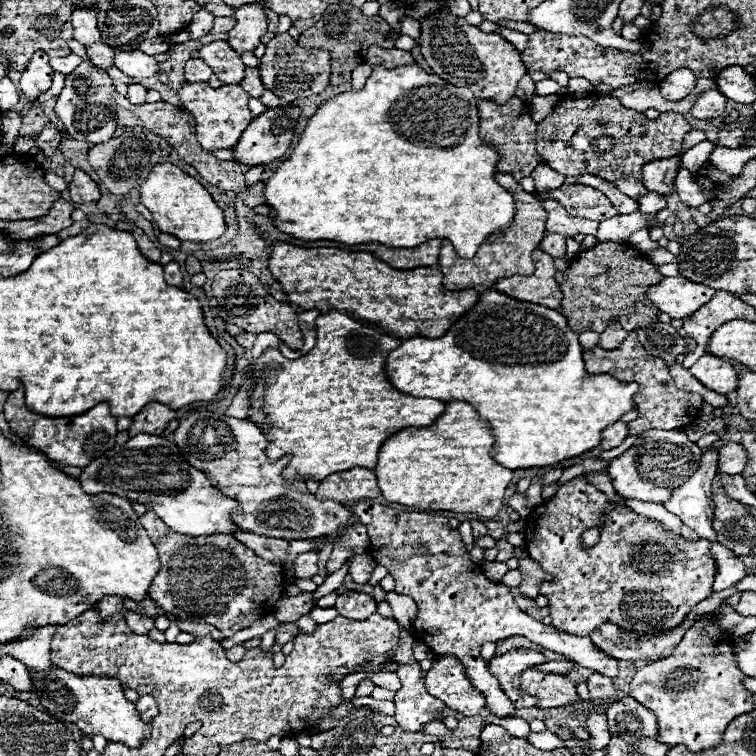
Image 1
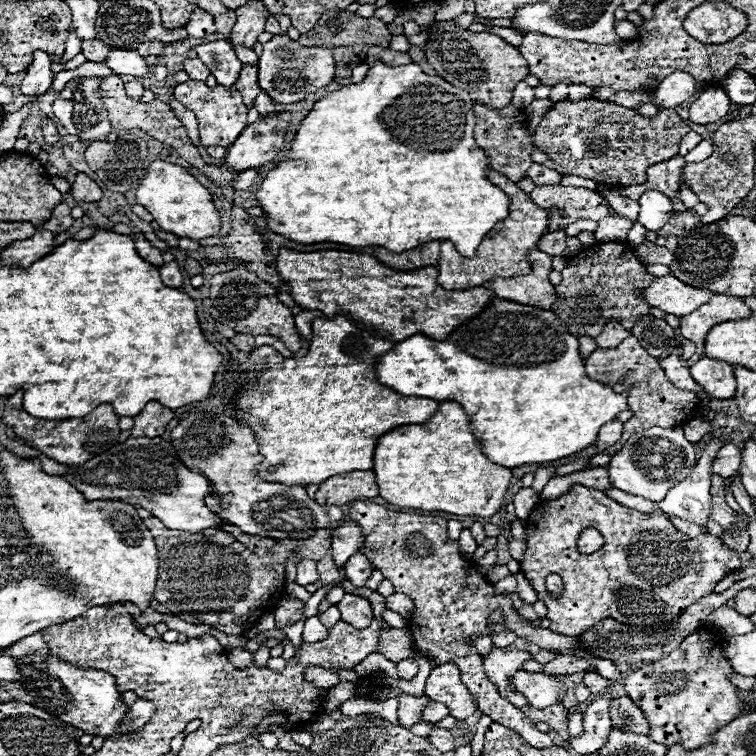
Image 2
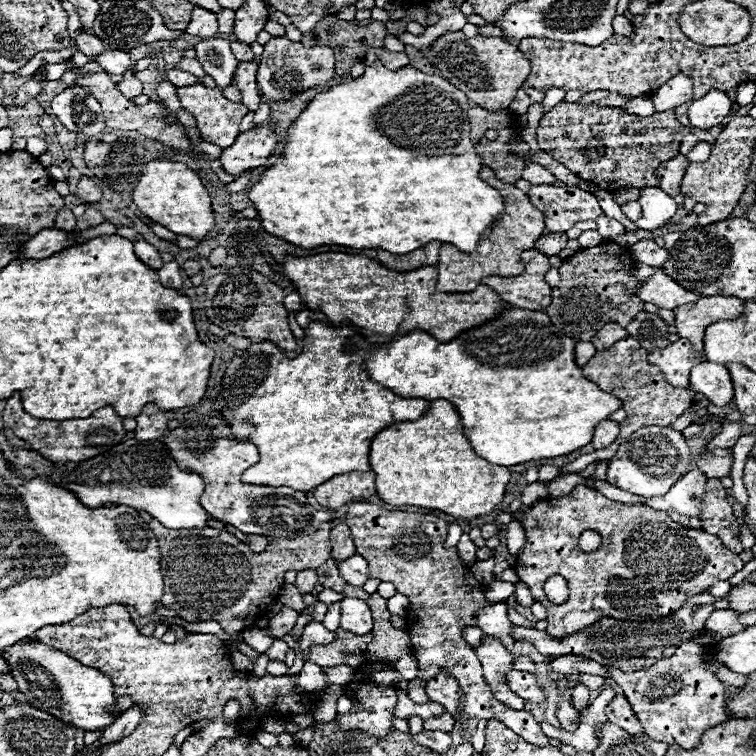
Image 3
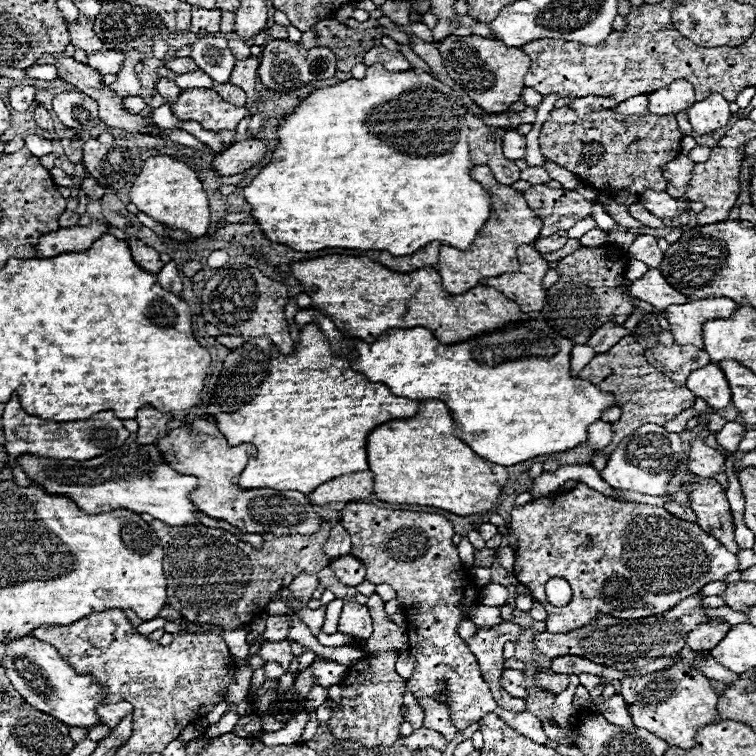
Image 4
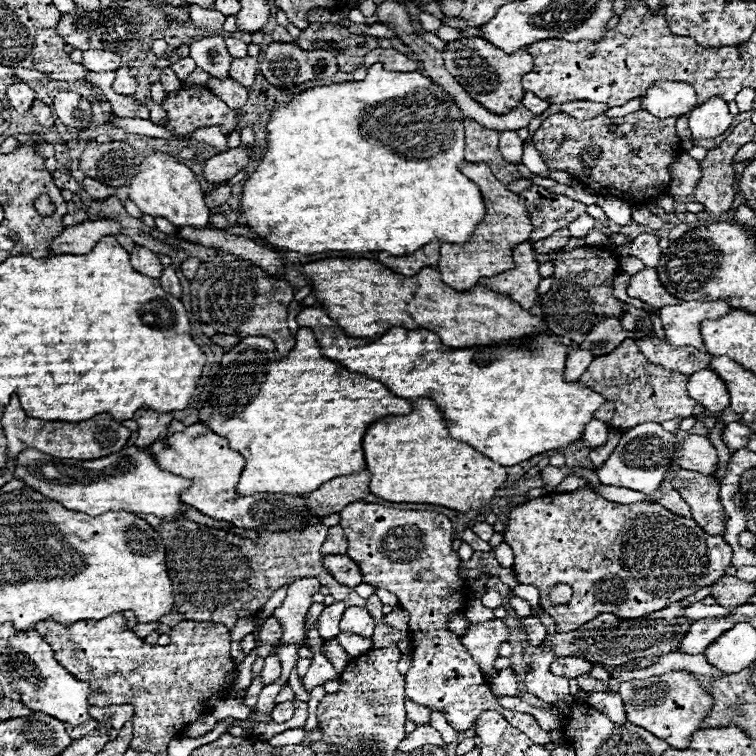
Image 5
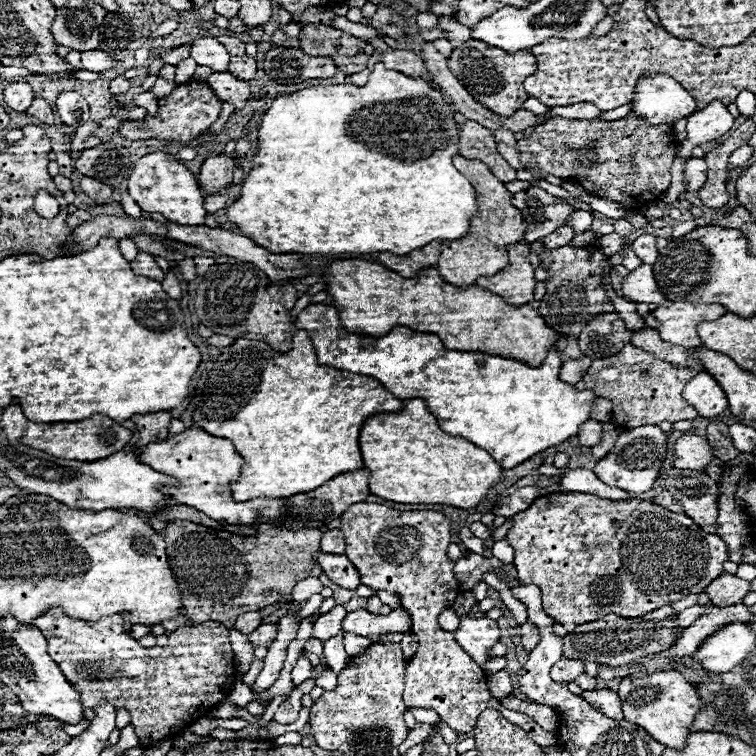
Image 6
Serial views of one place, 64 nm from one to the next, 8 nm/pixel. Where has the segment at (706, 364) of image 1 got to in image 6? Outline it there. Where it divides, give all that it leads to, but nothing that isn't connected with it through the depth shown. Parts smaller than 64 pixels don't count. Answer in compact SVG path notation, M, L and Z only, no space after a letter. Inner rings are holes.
M698 372L686 384L684 398L704 418L714 418L728 408L728 400L726 400L726 394L724 394L722 386L718 386L718 382L706 372Z

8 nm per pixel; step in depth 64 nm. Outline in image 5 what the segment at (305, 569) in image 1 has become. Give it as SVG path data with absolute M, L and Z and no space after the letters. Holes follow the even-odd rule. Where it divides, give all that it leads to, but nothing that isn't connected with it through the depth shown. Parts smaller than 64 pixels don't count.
M298 578L288 586L288 594L272 614L280 618L284 630L304 630L304 616L312 604L312 594L320 590L316 578Z

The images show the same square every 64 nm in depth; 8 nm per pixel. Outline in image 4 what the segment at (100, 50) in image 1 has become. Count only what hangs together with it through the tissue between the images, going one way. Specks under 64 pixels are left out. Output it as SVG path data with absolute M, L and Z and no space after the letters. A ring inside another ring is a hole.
M78 16L78 22L76 24L68 24L68 32L70 32L70 40L74 44L74 48L80 48L88 54L92 52L98 52L104 48L102 40L94 34L92 30L94 26L94 20L88 20L86 16Z

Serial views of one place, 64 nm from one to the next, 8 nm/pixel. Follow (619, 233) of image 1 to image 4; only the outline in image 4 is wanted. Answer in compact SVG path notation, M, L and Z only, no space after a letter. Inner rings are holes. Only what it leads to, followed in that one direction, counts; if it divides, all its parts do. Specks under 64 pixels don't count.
M595 203L592 209L592 217L597 223L597 226L605 232L610 232L617 225L607 213L604 212L600 203Z

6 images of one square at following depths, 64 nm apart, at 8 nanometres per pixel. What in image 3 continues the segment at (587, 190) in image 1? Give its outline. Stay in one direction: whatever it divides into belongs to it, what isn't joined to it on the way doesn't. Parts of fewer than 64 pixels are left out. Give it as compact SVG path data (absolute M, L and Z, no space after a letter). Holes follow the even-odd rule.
M538 184L528 190L530 202L546 216L546 234L566 232L580 220L596 220L604 216L598 198L578 186Z

